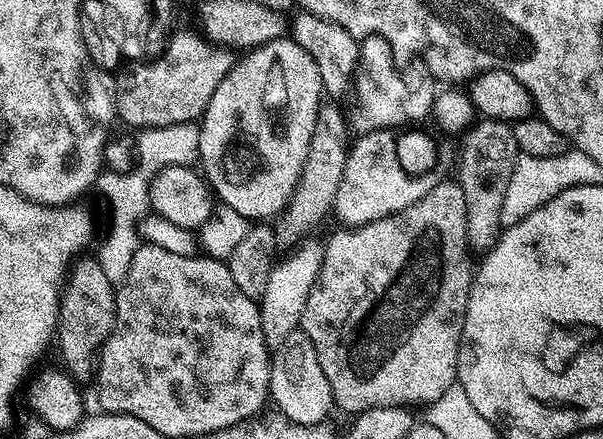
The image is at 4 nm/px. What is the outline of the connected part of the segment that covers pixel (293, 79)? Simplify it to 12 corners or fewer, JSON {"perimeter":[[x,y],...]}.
{"perimeter":[[294,38],[236,59],[199,124],[212,193],[286,211],[323,95]]}

